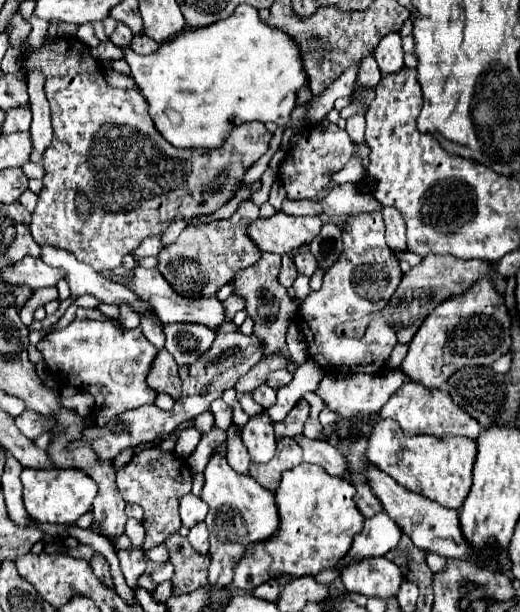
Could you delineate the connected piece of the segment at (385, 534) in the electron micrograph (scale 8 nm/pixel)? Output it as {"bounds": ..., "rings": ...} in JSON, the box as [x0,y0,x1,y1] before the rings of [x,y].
{"bounds":[315,512,401,584],"rings":[[[385,512],[375,514],[373,518],[365,520],[365,528],[353,540],[349,554],[345,554],[345,558],[333,570],[321,570],[321,574],[315,576],[315,582],[317,584],[331,584],[335,578],[339,578],[341,570],[347,564],[363,560],[363,558],[383,556],[397,546],[399,538],[401,538],[401,528]]]}

